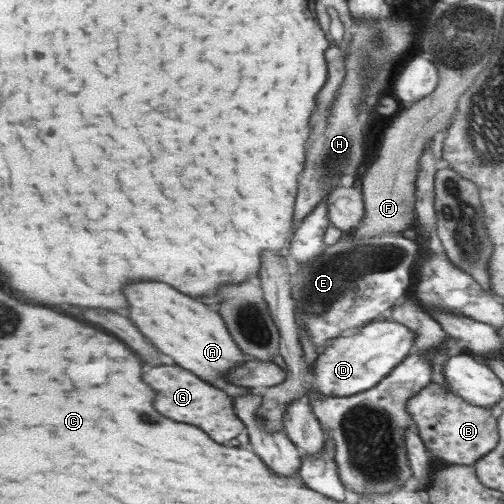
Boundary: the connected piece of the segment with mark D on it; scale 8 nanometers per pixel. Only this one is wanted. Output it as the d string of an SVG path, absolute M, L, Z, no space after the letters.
M371 321L363 325L351 336L337 337L329 347L319 355L312 368L311 390L323 396L353 396L375 387L389 375L416 346L416 334L411 328L395 321Z

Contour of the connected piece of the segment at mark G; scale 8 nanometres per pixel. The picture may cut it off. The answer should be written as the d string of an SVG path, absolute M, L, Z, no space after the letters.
M181 366L153 368L145 374L145 380L149 380L149 386L157 392L157 412L169 416L171 420L199 426L219 444L226 444L247 429L244 421L233 412L233 406L236 406L233 396L229 396L228 392L216 385L203 382L201 378L193 376L193 372Z

